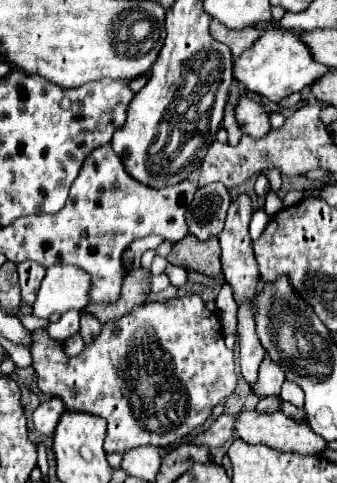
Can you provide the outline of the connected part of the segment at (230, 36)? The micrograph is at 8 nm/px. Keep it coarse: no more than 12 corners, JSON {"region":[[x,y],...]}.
{"region":[[218,20],[210,32],[230,46],[234,58],[248,50],[262,34],[258,28],[244,32],[224,28]]}

